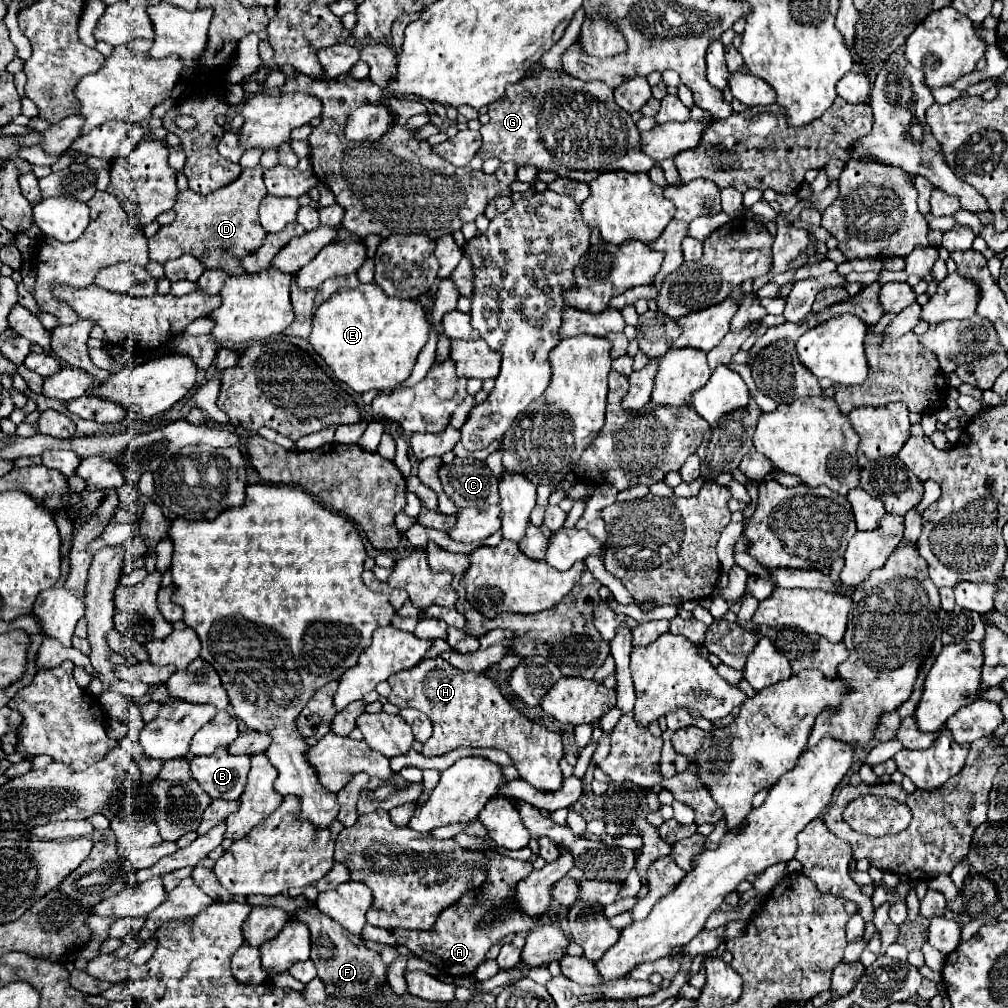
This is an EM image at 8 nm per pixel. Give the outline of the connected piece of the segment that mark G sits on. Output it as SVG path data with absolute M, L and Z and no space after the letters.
M543 71L539 77L525 77L519 81L519 85L507 87L505 97L489 105L489 117L491 121L479 129L483 137L477 153L479 159L497 157L501 161L513 161L519 167L533 165L537 169L549 169L561 177L585 183L593 181L605 171L625 169L631 173L641 173L655 165L655 161L651 161L651 157L647 157L639 145L641 133L635 121L615 103L611 87L603 85L601 81L583 83L561 71Z

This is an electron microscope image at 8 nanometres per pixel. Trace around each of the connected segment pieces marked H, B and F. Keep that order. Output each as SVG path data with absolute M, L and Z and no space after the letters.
M433 657L419 661L397 675L393 673L387 683L391 685L389 701L393 705L413 707L433 721L433 735L423 743L425 757L439 757L457 747L501 749L513 757L521 779L531 783L535 789L555 791L561 787L561 737L513 709L497 683L485 673L463 673L453 665L447 665L443 657Z
M219 747L213 755L193 757L191 773L211 797L237 799L247 783L249 757L231 755L227 753L227 747Z
M313 903L297 909L297 919L309 925L311 931L311 961L317 967L317 975L325 981L327 993L341 1001L355 1001L361 995L367 995L377 989L379 983L387 981L385 971L387 965L381 961L381 953L369 949L359 935L347 933L339 923L331 921L325 913L321 913Z

